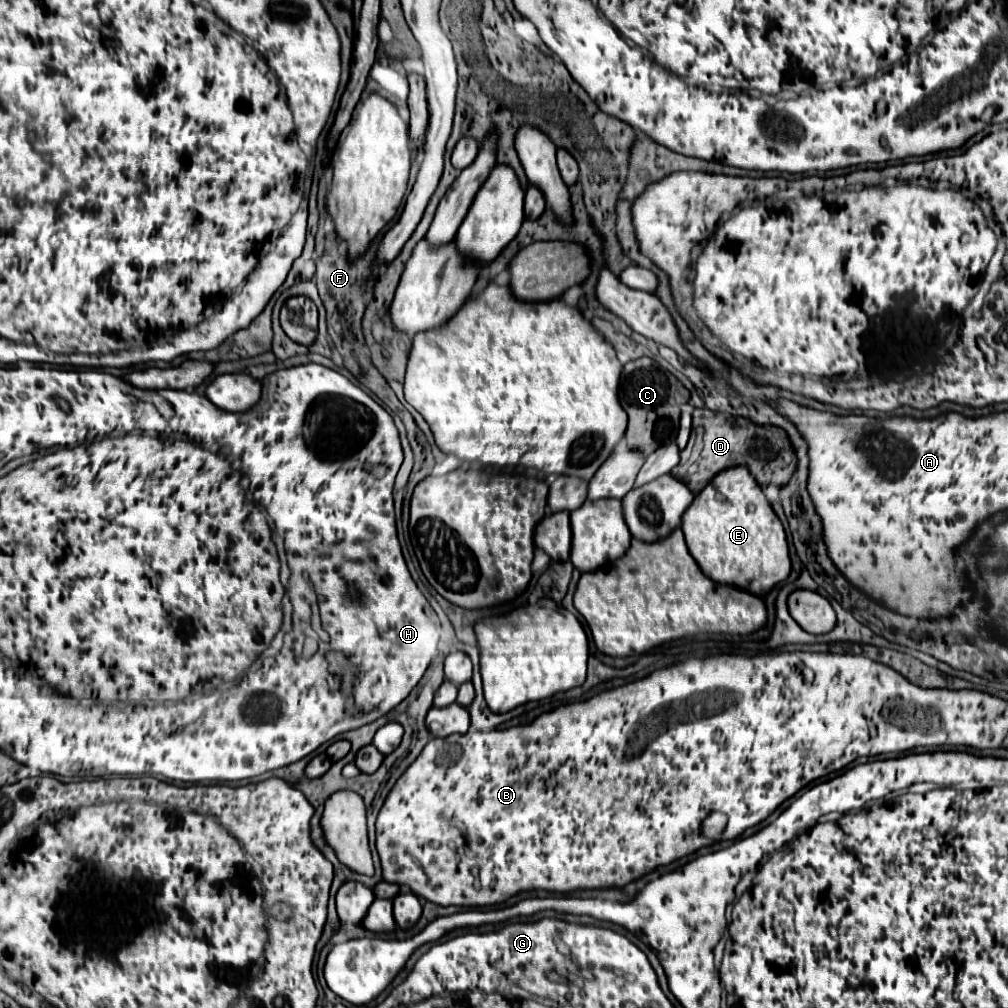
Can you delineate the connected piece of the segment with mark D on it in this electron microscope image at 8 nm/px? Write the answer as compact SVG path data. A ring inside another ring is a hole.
M705 407L695 409L691 439L681 451L681 463L671 471L671 475L683 481L693 495L699 495L699 491L703 491L717 473L739 465L745 465L761 487L767 487L771 483L783 487L797 469L797 457L787 433L779 427L759 427L749 419L727 417L725 413L715 413Z

